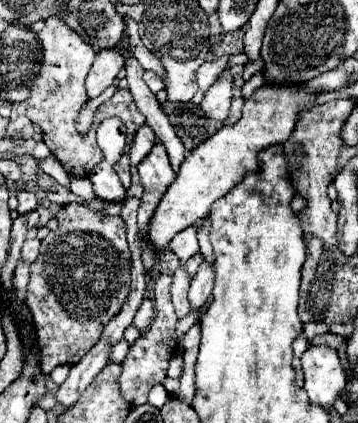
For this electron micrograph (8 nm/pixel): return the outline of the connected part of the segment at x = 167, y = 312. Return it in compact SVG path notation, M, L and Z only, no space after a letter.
M164 284L166 288L166 296L160 296L160 292L156 290L154 294L154 304L156 304L156 314L152 318L152 324L148 330L144 330L140 334L140 338L130 346L130 352L126 356L126 360L122 362L122 374L120 374L120 390L122 390L122 396L130 402L130 404L146 404L148 402L148 390L154 386L154 384L160 384L164 382L166 378L166 370L168 370L168 364L170 364L170 358L176 350L176 332L174 332L174 326L178 322L176 314L174 314L174 308L172 308L172 302L170 302L170 284Z

